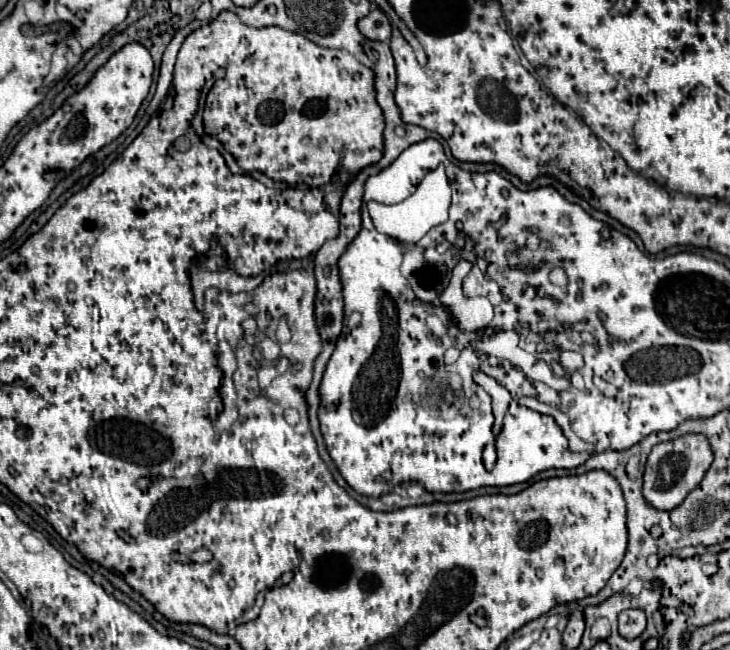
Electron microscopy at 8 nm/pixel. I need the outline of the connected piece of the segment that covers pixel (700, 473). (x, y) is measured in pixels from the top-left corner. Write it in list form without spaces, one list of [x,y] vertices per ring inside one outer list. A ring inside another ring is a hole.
[[[686,433],[674,441],[658,443],[646,461],[644,491],[642,491],[646,501],[658,509],[678,507],[684,501],[684,497],[702,481],[712,461],[714,461],[714,453],[710,441],[702,433]]]

